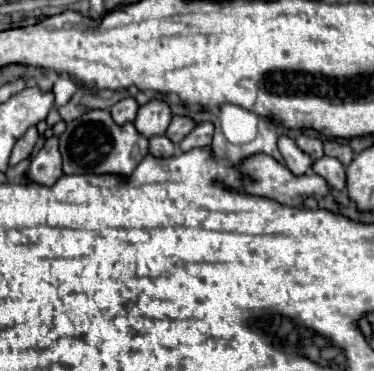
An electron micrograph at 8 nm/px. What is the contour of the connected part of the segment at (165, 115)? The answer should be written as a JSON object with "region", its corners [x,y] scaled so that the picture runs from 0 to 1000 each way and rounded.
{"region":[[[401,270],[396,280],[380,280],[369,291],[369,313],[358,323],[358,340],[369,345],[369,356],[390,372],[439,361],[449,334],[460,323],[460,302],[449,275],[439,270]]]}

